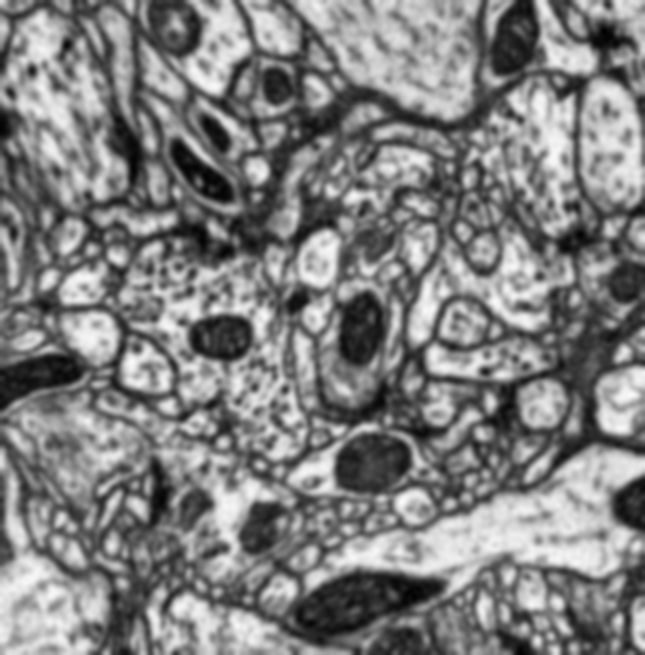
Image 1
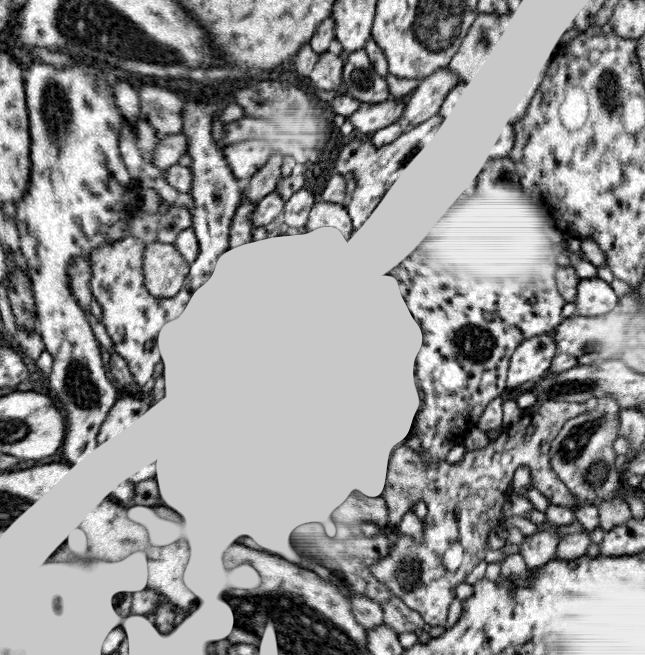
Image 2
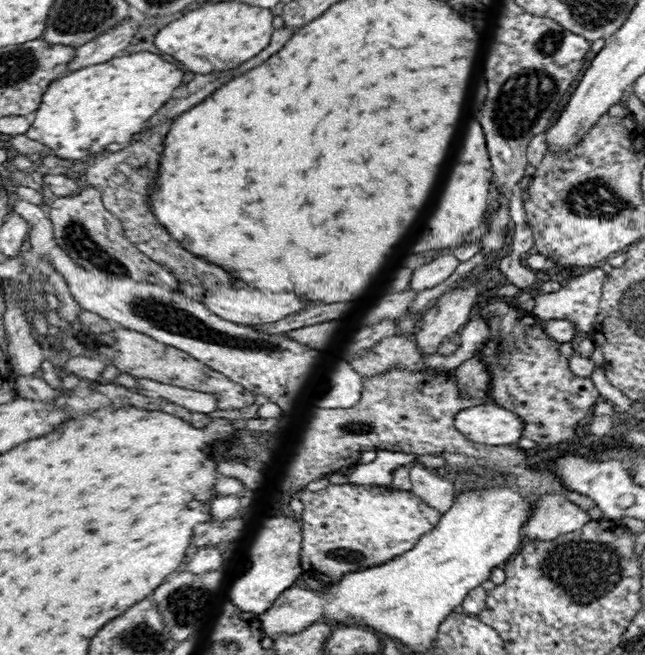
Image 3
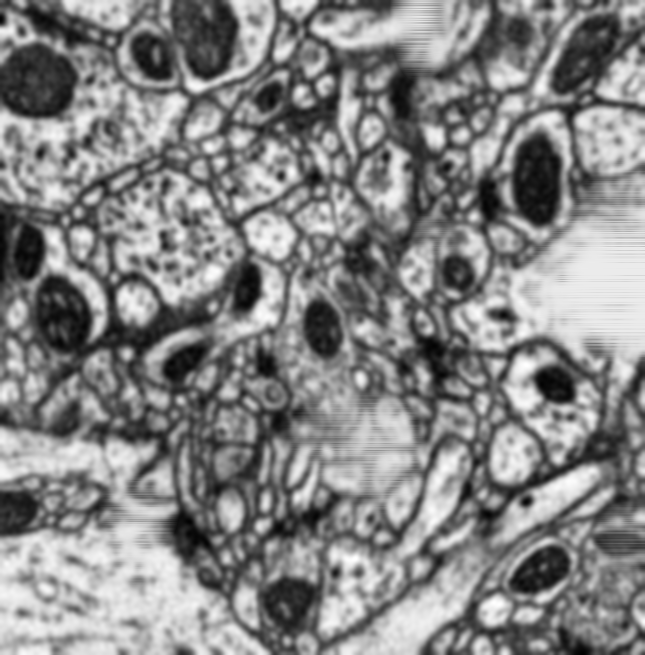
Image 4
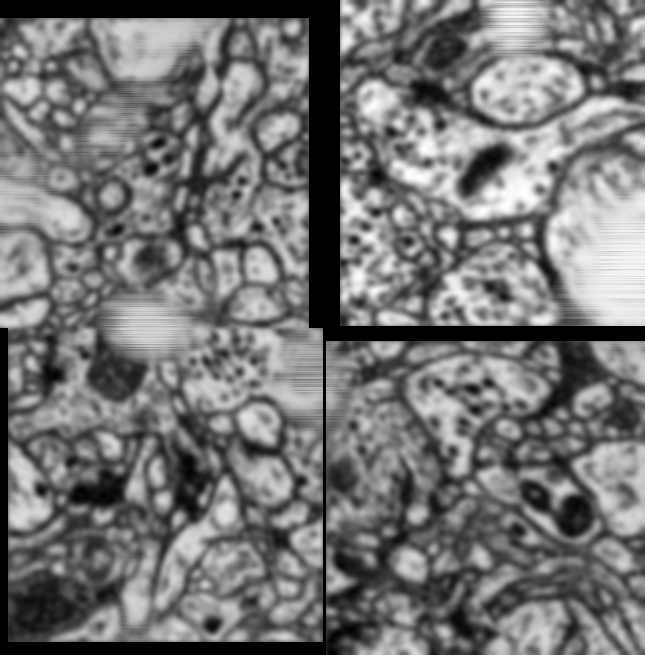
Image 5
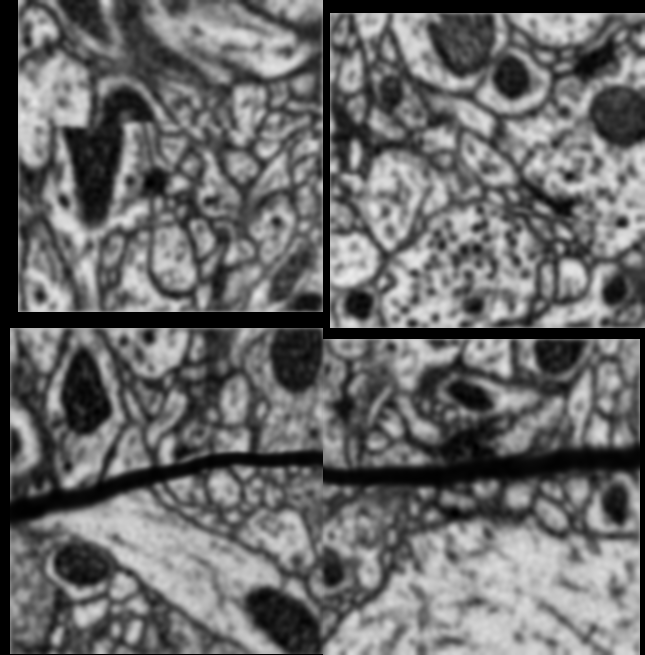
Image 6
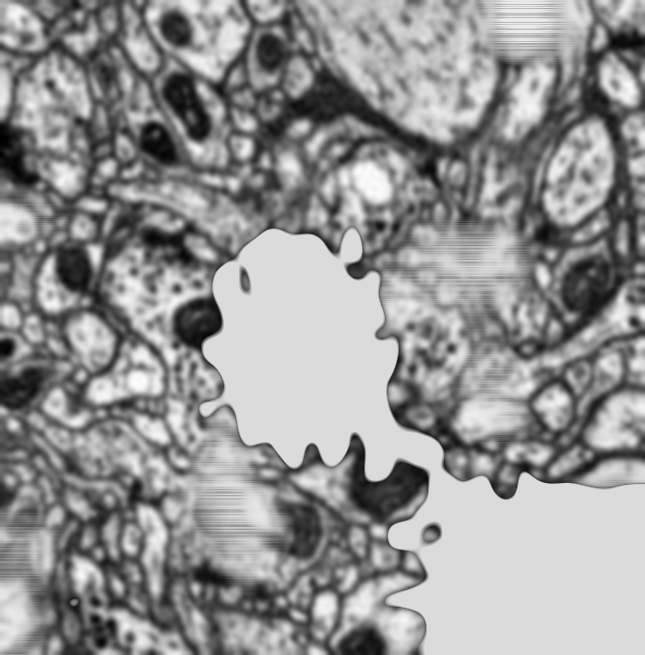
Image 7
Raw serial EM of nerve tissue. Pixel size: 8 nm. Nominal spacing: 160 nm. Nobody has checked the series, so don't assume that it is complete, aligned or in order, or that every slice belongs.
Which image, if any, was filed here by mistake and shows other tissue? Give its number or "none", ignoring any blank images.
3

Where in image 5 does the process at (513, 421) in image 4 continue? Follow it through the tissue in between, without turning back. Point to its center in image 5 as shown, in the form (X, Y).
(274, 131)

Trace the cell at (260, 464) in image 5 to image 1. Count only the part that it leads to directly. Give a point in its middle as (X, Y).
(90, 331)

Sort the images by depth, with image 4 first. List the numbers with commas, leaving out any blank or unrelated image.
4, 6, 2, 1, 7, 5

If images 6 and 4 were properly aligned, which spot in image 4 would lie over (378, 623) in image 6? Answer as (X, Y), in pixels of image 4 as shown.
(241, 648)

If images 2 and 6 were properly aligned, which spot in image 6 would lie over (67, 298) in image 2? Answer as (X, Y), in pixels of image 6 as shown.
(85, 284)

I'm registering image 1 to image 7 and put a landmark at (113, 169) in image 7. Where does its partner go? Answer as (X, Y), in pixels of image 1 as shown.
(139, 175)

